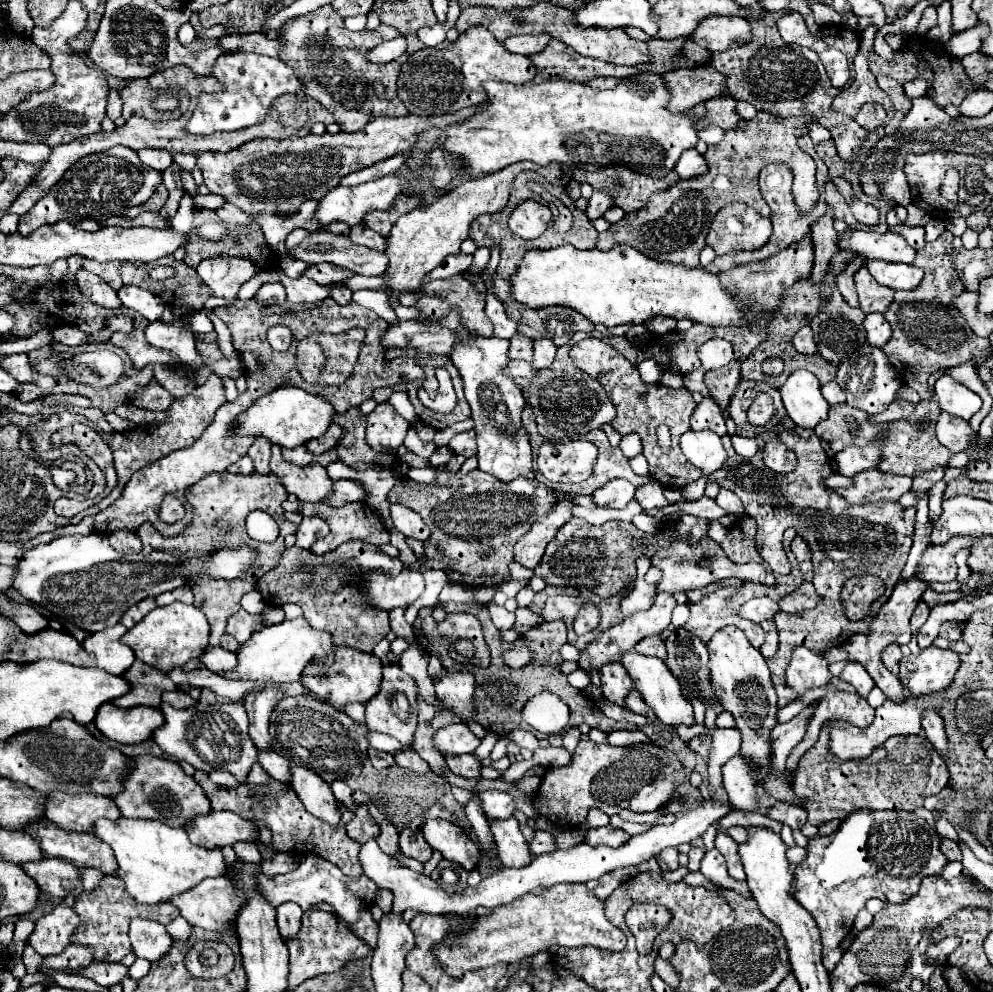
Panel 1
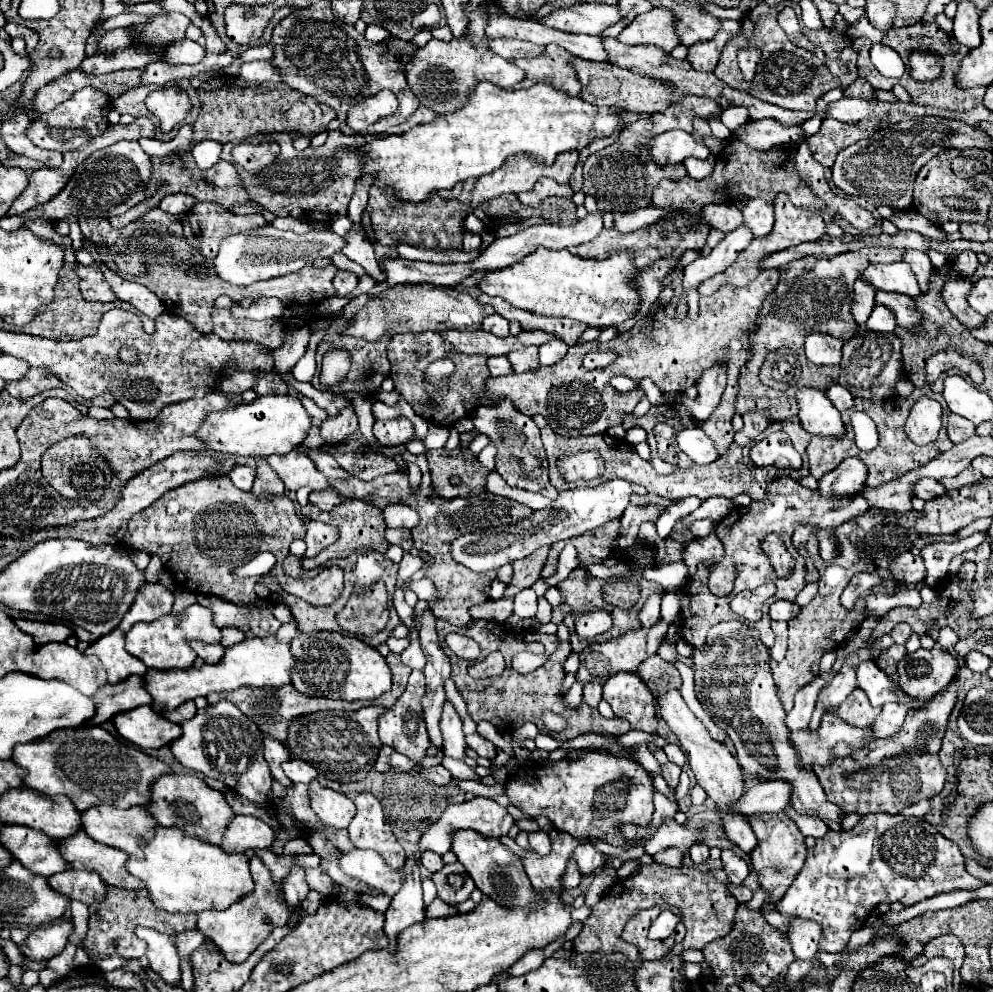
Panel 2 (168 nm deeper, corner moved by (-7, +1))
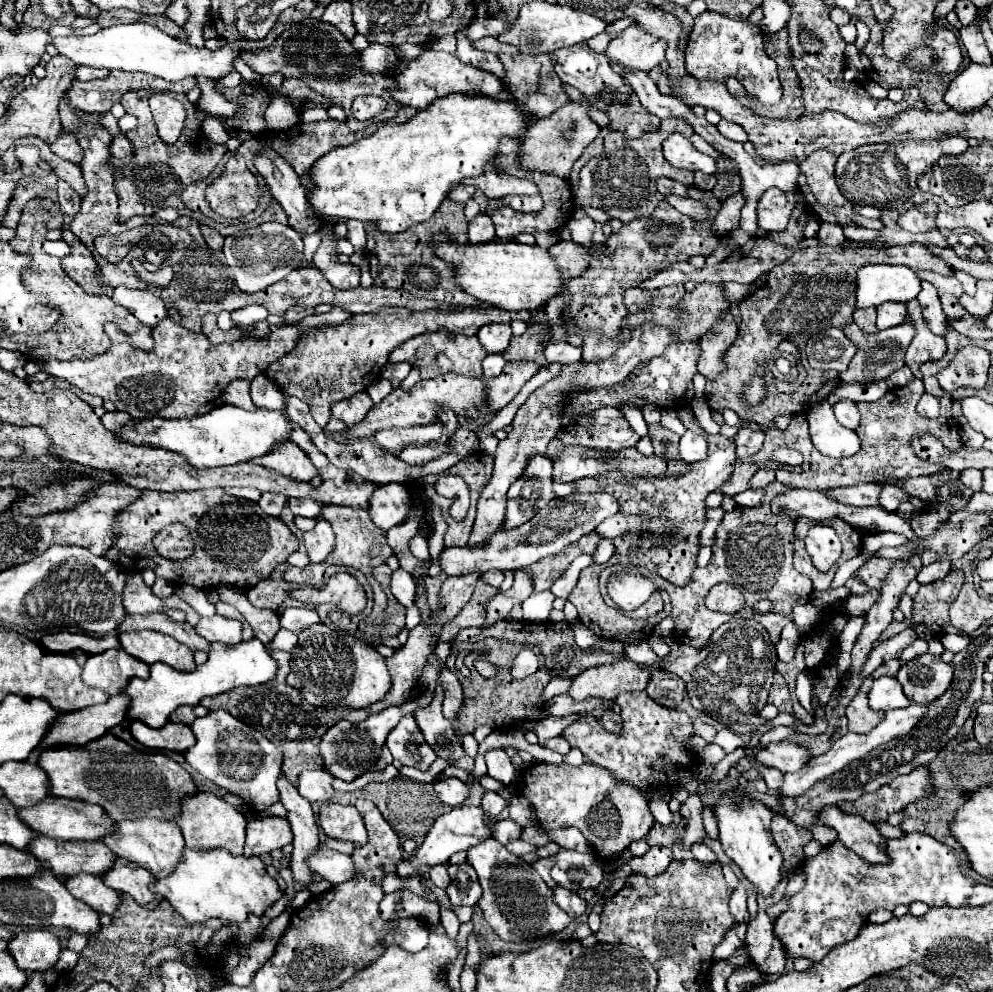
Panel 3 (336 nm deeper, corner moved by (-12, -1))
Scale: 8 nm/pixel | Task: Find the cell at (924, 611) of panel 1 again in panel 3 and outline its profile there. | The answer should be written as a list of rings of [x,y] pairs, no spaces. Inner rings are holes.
[[[946,634],[946,636],[942,636],[942,646],[946,650],[952,650],[952,652],[964,650],[970,642],[972,642],[972,638],[964,636],[964,634]]]

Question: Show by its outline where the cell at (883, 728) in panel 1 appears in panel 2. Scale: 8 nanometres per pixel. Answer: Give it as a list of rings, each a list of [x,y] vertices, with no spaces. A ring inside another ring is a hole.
[[[825,714],[821,728],[815,730],[815,734],[807,734],[807,730],[799,730],[799,732],[791,732],[791,742],[795,742],[795,746],[799,746],[801,754],[801,762],[807,762],[807,766],[813,764],[833,764],[835,760],[839,760],[837,756],[833,756],[833,748],[839,742],[849,744],[851,754],[861,750],[865,744],[871,742],[873,730],[871,728],[855,728],[847,722],[843,722],[837,714]]]

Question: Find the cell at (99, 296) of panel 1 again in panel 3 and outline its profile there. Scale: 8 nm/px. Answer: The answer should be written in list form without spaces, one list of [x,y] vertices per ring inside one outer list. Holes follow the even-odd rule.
[[[64,216],[62,234],[64,240],[70,244],[70,254],[62,258],[62,268],[88,292],[88,294],[104,294],[104,286],[100,284],[100,278],[96,276],[96,260],[92,252],[70,232],[70,216]]]

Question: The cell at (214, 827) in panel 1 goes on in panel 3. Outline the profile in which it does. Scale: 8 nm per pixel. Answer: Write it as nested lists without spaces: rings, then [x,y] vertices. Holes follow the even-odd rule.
[[[258,818],[246,826],[244,856],[270,854],[292,842],[292,830],[286,818]]]

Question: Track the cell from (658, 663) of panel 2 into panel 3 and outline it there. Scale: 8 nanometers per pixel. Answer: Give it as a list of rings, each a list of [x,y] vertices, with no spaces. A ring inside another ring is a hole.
[[[652,670],[646,694],[662,706],[676,708],[684,700],[684,682],[678,676]]]

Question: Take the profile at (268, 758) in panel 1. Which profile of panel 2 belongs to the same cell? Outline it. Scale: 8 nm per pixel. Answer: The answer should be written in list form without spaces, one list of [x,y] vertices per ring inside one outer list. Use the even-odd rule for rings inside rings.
[[[285,760],[285,762],[281,764],[281,768],[283,768],[283,772],[287,774],[287,778],[289,778],[293,784],[295,784],[295,782],[309,784],[309,782],[317,776],[317,770],[315,770],[311,764],[303,762],[303,760]]]

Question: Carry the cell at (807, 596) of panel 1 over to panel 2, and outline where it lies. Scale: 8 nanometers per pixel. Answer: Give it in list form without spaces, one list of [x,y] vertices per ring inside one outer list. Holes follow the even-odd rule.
[[[809,582],[809,584],[799,592],[799,596],[795,598],[795,602],[799,602],[799,606],[807,606],[807,604],[815,598],[817,588],[819,588],[819,584],[817,584],[817,582]]]

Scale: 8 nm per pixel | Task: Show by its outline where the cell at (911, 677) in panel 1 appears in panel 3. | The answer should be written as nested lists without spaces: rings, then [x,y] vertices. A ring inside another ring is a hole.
[[[922,654],[914,660],[902,664],[896,674],[896,680],[902,684],[904,694],[912,702],[930,704],[936,700],[944,690],[948,690],[952,682],[954,668],[942,662],[940,656]]]

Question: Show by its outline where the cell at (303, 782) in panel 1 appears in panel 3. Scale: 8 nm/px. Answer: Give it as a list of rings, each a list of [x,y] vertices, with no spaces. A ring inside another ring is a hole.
[[[322,804],[318,814],[318,824],[322,832],[332,840],[366,844],[364,820],[360,820],[360,812],[356,812],[354,806]]]

